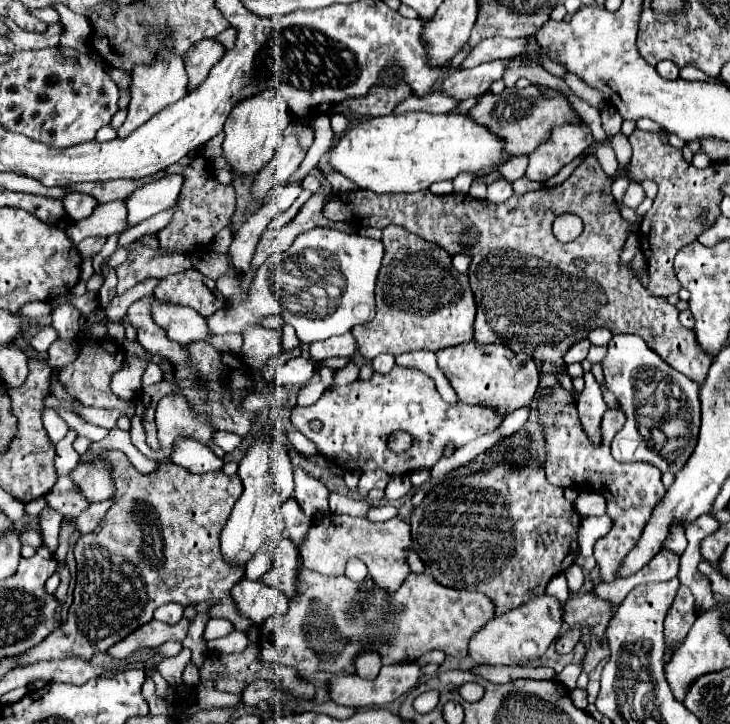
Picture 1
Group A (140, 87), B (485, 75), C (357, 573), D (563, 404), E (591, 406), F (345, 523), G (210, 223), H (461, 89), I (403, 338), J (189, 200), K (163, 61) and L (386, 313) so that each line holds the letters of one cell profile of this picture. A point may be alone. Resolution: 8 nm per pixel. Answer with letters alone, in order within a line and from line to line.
A K
B H
C
D
E
F
G J
I L

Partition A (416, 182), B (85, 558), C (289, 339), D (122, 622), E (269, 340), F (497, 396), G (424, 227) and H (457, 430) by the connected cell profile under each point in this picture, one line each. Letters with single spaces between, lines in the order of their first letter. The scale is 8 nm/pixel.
A
B D
C
E
F
G
H

